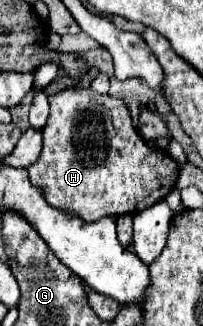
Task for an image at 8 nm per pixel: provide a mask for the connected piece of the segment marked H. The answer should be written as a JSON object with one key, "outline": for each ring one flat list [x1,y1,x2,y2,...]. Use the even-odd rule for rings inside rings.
{"outline":[[70,87,52,97,50,117,42,129,44,149,40,159,28,169,30,181,44,189,52,207,74,211,80,219,94,223,104,215,134,215,154,203,162,201,178,183,182,165,168,155,168,151,152,149,136,131,130,119,130,111,122,99,112,95,98,95,92,89]]}

